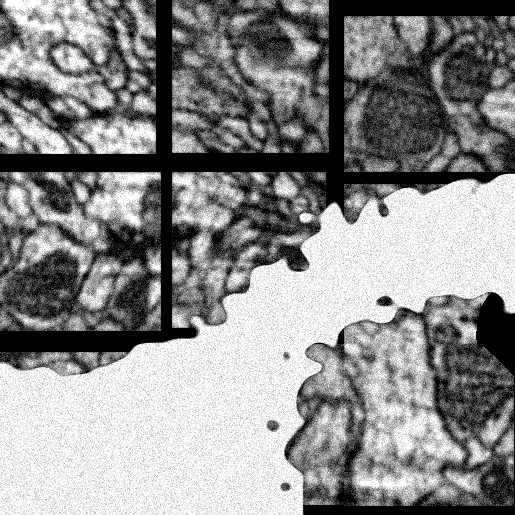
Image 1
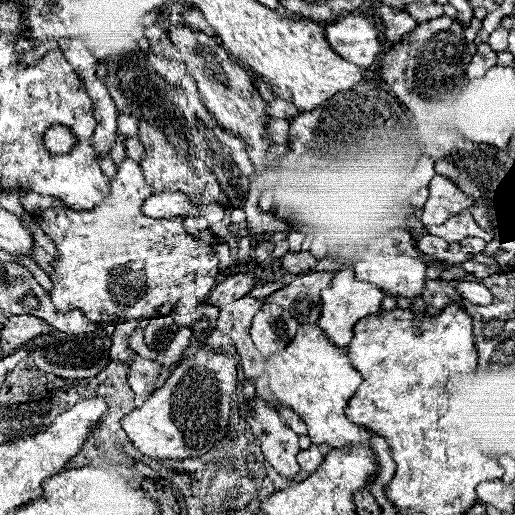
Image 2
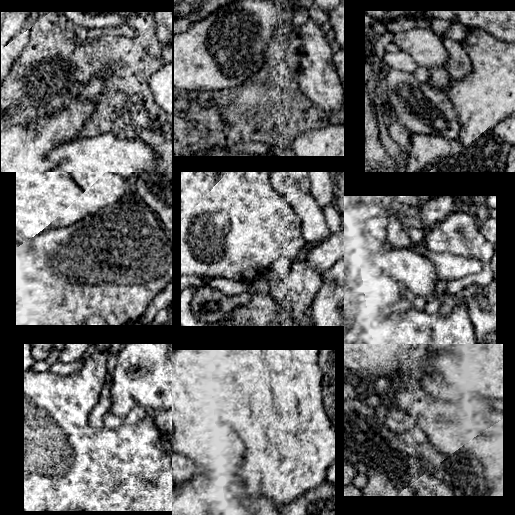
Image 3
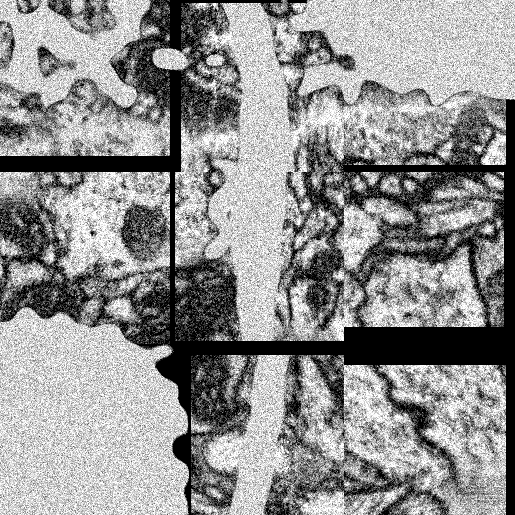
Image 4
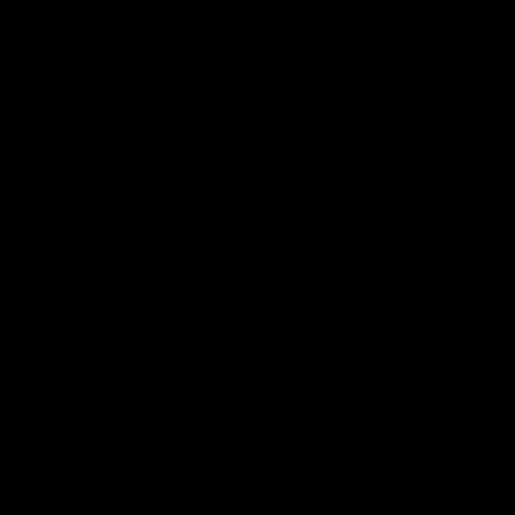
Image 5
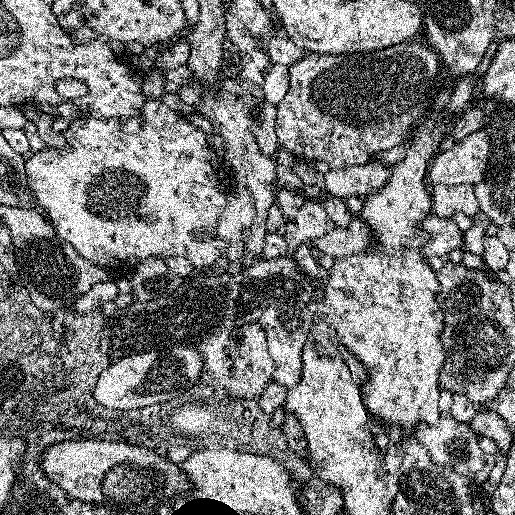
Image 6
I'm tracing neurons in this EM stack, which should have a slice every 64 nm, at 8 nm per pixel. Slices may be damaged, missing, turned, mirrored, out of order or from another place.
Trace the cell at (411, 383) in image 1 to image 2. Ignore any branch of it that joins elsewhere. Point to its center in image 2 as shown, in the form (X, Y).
(419, 399)

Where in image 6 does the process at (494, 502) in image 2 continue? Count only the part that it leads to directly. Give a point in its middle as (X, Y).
(451, 443)

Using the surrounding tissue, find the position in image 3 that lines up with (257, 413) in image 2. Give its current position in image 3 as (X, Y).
(304, 52)

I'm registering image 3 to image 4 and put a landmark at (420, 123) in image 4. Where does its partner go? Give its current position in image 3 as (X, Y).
(125, 291)

